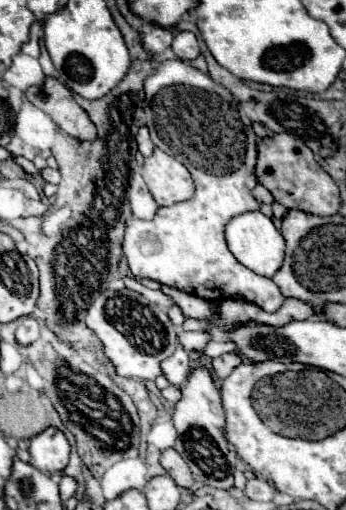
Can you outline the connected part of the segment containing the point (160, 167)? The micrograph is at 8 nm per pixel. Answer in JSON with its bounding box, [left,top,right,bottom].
[141,148,195,206]

